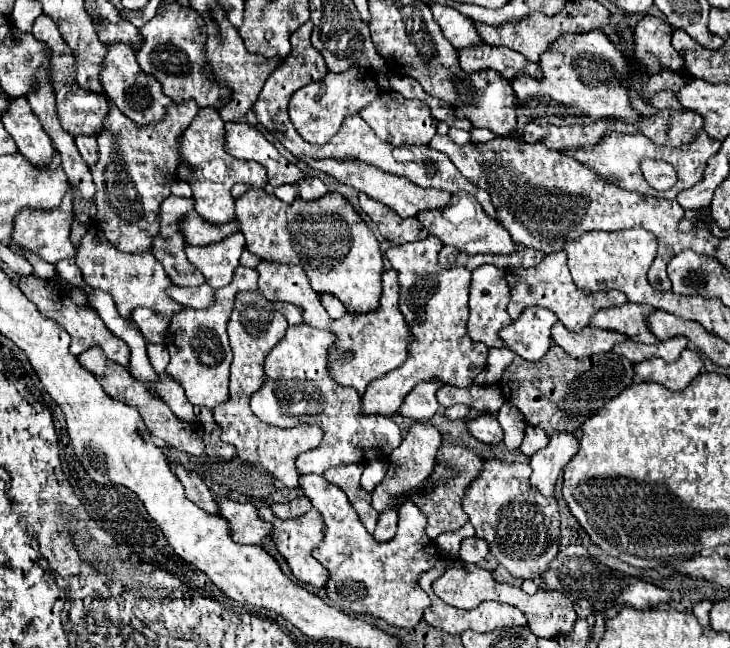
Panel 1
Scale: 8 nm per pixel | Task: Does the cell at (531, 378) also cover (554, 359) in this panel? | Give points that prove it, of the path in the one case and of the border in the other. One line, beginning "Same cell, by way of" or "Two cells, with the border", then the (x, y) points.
Same cell, by way of (548, 373)

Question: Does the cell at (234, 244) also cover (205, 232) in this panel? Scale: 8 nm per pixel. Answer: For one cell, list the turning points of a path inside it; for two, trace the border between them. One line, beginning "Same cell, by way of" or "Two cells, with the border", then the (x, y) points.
Two cells, with the border (185, 244), (189, 244), (189, 246), (204, 246), (210, 243), (217, 243), (234, 233), (234, 231), (239, 230)

